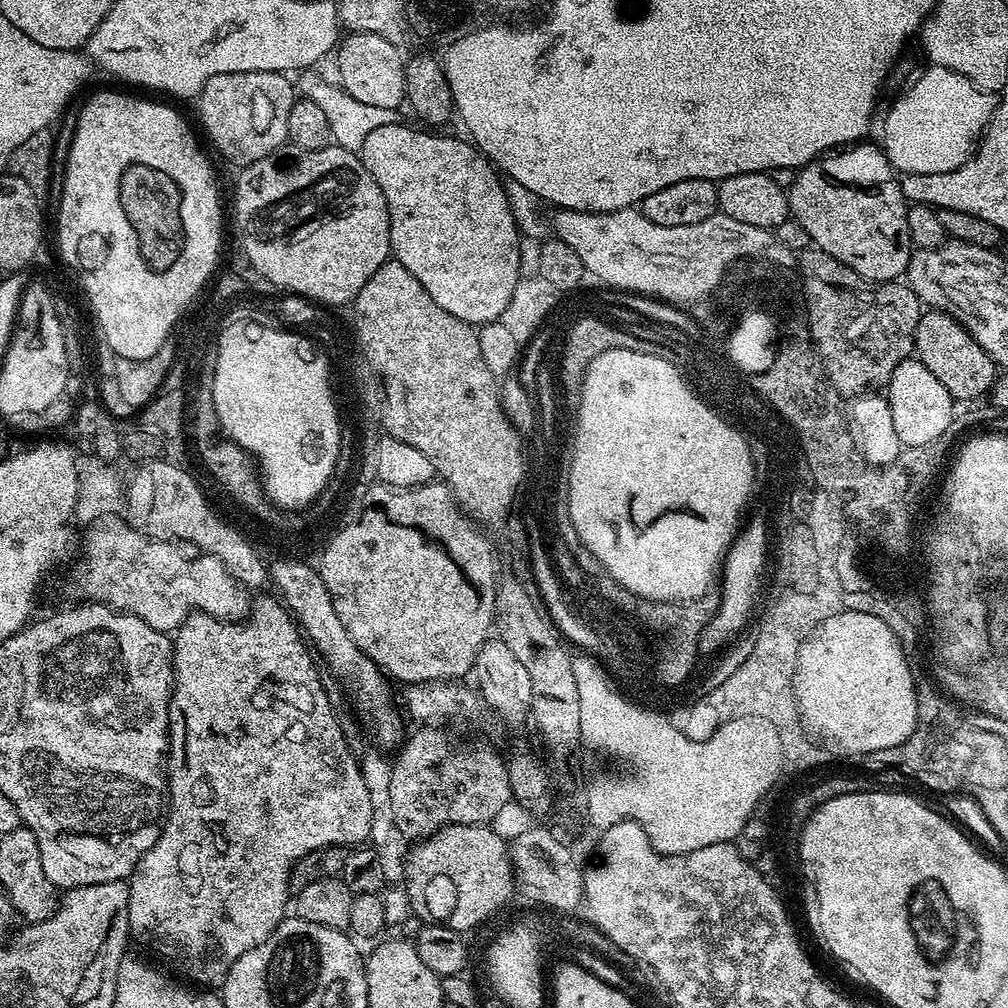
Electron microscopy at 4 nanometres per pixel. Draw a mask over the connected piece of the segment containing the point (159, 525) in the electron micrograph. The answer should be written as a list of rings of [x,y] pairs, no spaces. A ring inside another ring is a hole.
[[[150,460],[135,470],[136,480],[130,490],[130,505],[124,509],[128,524],[144,537],[160,536],[160,541],[176,542],[179,536],[192,538],[204,548],[216,552],[227,573],[243,587],[255,590],[267,585],[269,571],[250,539],[240,528],[229,522],[218,522],[204,506],[196,486],[188,478],[188,470],[166,460]],[[146,484],[152,484],[152,492],[146,494]]]

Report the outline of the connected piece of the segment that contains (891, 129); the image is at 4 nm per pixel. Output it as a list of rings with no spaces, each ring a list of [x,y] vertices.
[[[933,65],[927,69],[895,100],[882,128],[884,155],[897,173],[906,176],[963,169],[999,104],[997,93],[979,90],[962,74]]]

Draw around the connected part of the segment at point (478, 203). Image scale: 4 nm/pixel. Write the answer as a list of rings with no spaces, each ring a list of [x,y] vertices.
[[[403,122],[398,125],[381,126],[378,130],[371,131],[358,151],[361,162],[374,178],[374,182],[378,182],[378,186],[386,198],[386,206],[390,214],[391,255],[399,264],[406,266],[406,270],[410,270],[410,274],[414,274],[414,278],[418,278],[418,282],[422,282],[422,290],[426,290],[426,294],[430,294],[430,298],[434,298],[434,302],[438,302],[438,306],[442,306],[442,310],[454,314],[454,318],[473,326],[488,324],[492,320],[499,320],[500,315],[506,310],[507,304],[511,300],[511,295],[514,294],[515,287],[518,286],[522,275],[522,237],[518,226],[514,222],[514,214],[510,210],[510,202],[506,198],[506,190],[504,189],[501,173],[497,171],[492,161],[467,139],[464,139],[464,141],[455,140],[452,136],[435,136],[432,133],[435,131],[424,130],[428,132],[419,132],[418,129],[407,128],[407,126],[408,124]]]

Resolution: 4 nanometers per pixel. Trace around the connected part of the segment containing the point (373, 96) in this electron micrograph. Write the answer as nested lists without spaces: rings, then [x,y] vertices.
[[[354,32],[345,35],[335,49],[336,68],[340,71],[338,84],[360,102],[369,106],[399,109],[405,103],[404,65],[401,49],[386,38],[369,32]]]

